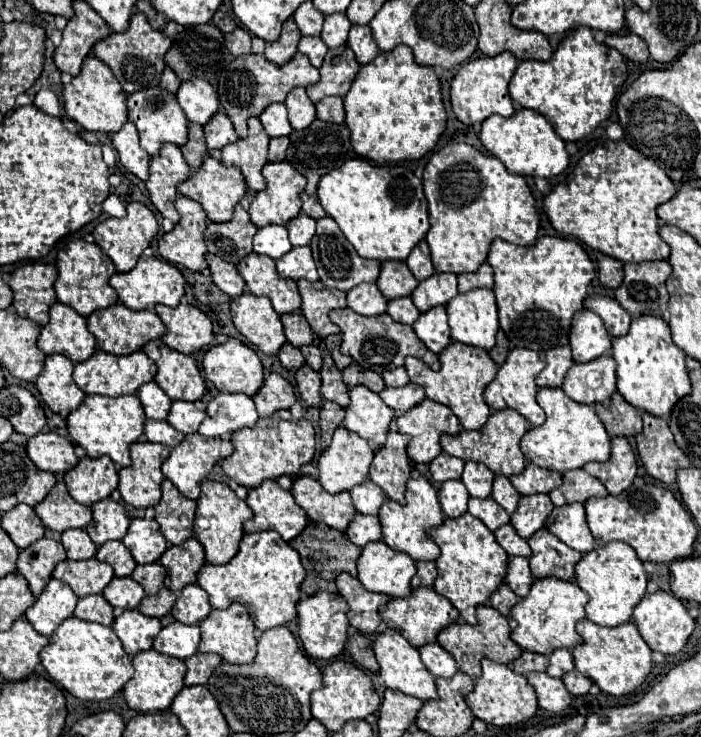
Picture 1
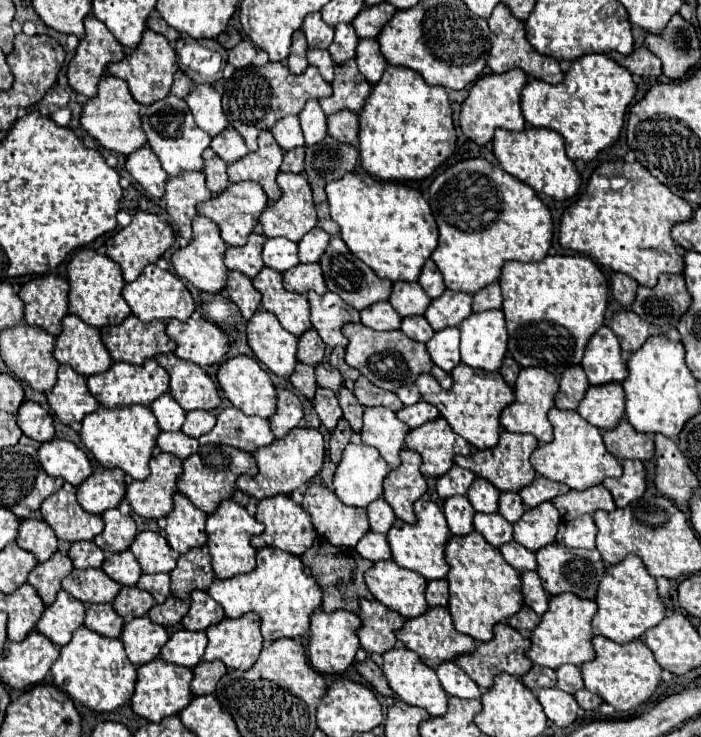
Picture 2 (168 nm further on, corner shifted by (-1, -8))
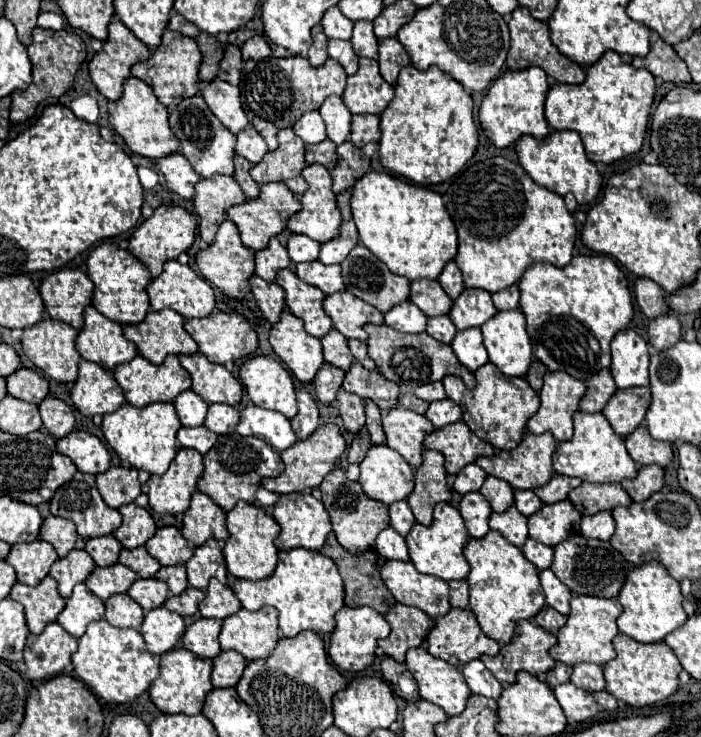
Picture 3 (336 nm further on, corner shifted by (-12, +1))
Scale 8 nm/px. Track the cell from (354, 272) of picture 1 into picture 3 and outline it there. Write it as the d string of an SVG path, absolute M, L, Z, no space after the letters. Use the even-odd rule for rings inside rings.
M358 244L348 258L342 264L342 278L346 284L346 290L352 292L356 298L372 304L374 308L378 308L382 314L388 312L390 308L394 308L400 302L406 302L410 296L410 280L404 276L396 276L388 270L386 264L382 264L372 252L368 252L368 248L364 248L362 244Z

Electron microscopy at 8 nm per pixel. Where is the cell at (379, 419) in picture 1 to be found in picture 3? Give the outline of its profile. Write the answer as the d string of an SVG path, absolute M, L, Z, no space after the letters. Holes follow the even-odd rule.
M402 406L392 408L384 418L386 444L396 450L410 466L418 468L422 464L422 442L428 432L434 432L434 424L416 412L410 412Z

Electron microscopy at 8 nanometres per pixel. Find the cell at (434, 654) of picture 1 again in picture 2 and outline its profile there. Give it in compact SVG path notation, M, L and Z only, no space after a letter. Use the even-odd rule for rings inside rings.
M443 661L437 669L437 679L443 685L443 689L453 695L453 697L463 697L463 699L479 699L481 689L471 681L471 677L455 665L455 661Z

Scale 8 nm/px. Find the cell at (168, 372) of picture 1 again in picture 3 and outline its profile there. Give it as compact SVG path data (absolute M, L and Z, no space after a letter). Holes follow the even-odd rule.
M202 352L178 358L192 376L192 390L206 402L234 406L242 400L242 384L222 364L210 362Z

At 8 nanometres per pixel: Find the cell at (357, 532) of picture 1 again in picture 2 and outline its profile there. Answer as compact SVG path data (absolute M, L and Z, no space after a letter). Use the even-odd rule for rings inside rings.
M367 531L361 541L357 543L357 553L369 561L379 561L379 559L391 559L391 551L389 551L389 545L387 545L387 539L385 535L381 533L373 533L373 531Z

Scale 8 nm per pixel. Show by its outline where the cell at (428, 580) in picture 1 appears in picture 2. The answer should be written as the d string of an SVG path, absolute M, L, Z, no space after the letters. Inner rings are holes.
M433 579L433 581L427 581L427 589L425 589L425 599L427 599L429 607L437 607L437 605L447 605L447 599L449 599L449 591L447 591L447 581L445 581L445 579Z

